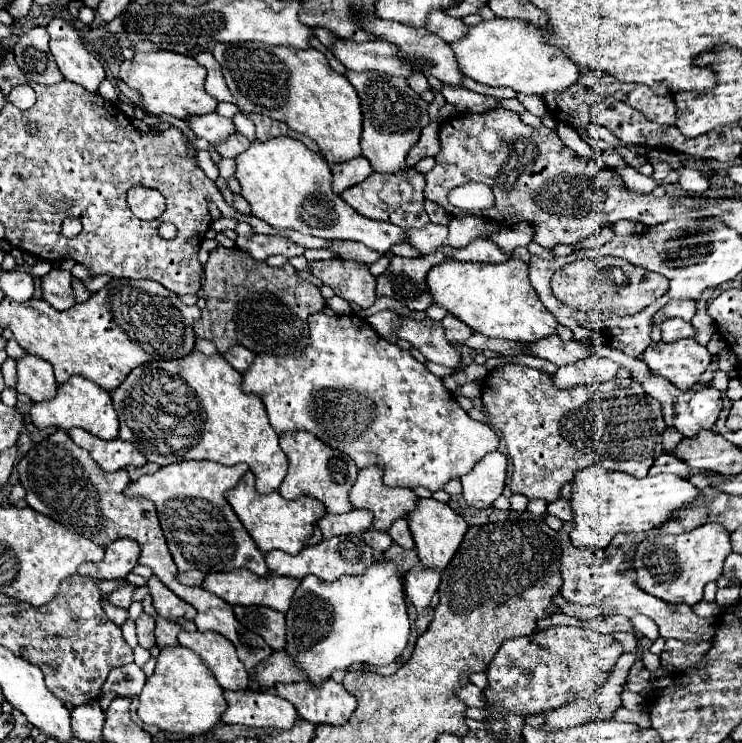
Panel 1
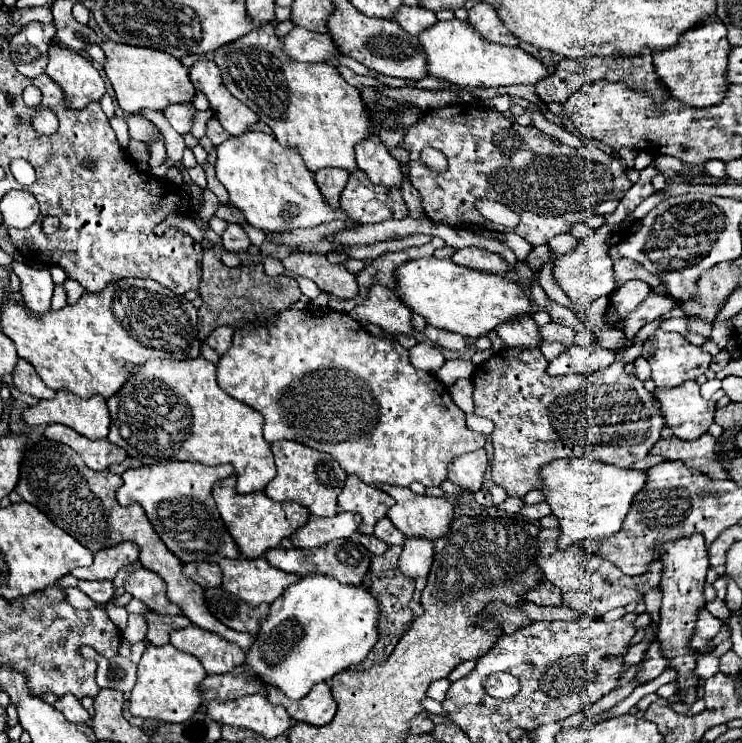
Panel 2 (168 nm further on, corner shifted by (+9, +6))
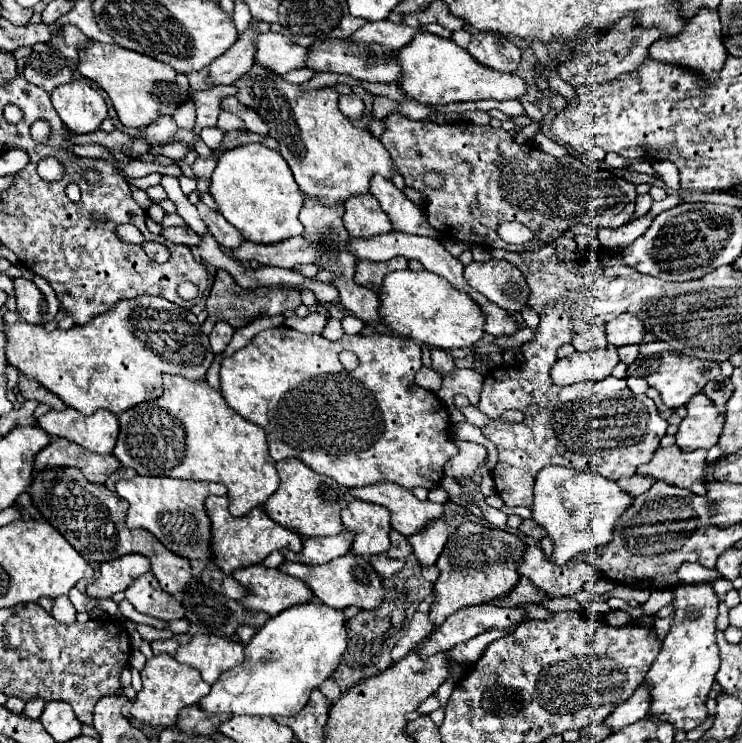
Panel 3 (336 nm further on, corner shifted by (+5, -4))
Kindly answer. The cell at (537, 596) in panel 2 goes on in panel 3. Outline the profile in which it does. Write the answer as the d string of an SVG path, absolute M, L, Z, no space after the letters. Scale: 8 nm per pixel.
M520 576L518 584L506 596L494 598L492 604L498 604L498 606L518 606L518 604L534 604L534 602L540 602L544 598L548 598L548 594L536 590L536 586L532 586L530 580Z

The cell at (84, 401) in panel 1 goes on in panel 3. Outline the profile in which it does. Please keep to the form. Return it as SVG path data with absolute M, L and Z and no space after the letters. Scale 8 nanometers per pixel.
M74 408L50 410L38 418L38 426L50 436L66 438L96 454L112 454L118 440L118 418L108 410L84 416Z

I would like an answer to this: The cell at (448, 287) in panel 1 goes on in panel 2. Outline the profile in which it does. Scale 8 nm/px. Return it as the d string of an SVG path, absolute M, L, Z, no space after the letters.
M434 256L410 260L396 270L398 294L402 302L416 314L422 314L428 324L458 332L466 338L480 338L504 322L520 316L530 316L530 296L510 278L456 266L452 260L438 260Z

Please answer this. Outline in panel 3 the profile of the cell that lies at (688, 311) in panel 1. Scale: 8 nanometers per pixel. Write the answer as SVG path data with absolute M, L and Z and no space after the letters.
M620 314L604 324L604 334L608 344L616 348L626 344L640 344L644 336L644 326L640 324L640 320L636 320L636 316Z

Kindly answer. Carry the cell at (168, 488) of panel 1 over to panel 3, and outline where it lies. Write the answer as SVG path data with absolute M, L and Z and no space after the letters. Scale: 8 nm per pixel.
M136 476L130 480L118 480L116 492L130 502L126 526L152 532L170 552L188 560L210 562L210 518L204 510L204 500L210 494L226 496L224 484L216 482L192 482L176 478L146 478Z

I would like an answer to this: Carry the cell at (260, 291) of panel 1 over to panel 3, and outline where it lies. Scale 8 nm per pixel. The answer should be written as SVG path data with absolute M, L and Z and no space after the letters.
M218 270L216 280L212 284L210 296L206 300L206 310L208 310L208 320L202 324L202 332L210 334L210 330L214 328L214 324L218 320L226 320L232 328L242 328L248 326L252 320L260 318L260 316L274 316L274 314L282 314L284 310L294 310L298 308L300 302L300 292L294 288L256 288L252 292L240 288L232 276L228 276L228 272Z

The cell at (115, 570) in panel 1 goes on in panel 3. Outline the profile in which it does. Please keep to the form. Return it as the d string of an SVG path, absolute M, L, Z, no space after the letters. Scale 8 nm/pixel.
M126 554L126 556L120 556L116 560L102 562L100 564L100 578L86 588L86 594L90 598L112 598L116 592L126 590L138 576L146 574L148 570L150 570L150 562L142 554Z

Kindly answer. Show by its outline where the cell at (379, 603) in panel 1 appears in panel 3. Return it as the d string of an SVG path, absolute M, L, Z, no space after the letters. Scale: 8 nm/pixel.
M320 602L296 604L296 608L270 618L254 634L244 648L244 662L226 670L198 706L208 716L296 716L306 706L310 692L336 670L340 656L346 652L346 634L346 620L340 610Z

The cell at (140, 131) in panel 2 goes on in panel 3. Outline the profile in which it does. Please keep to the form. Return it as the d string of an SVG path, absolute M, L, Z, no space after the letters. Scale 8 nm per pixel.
M172 142L172 144L164 144L160 148L152 148L152 154L162 154L162 156L168 156L172 160L182 160L186 154L188 154L188 144L184 142Z

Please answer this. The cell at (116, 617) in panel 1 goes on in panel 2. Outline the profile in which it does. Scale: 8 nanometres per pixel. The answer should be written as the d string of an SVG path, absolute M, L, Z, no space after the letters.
M66 588L66 598L74 608L96 608L96 602L88 598L80 588Z

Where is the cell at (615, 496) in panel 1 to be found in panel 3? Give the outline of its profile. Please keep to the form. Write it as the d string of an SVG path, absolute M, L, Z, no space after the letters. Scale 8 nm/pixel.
M548 466L536 476L532 520L546 530L554 544L552 562L562 566L574 556L604 546L614 538L614 524L630 506L632 498L616 482L594 472L576 472L564 466Z

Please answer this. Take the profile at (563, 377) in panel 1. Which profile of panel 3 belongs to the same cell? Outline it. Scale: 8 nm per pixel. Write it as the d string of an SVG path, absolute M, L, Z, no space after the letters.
M612 346L602 350L574 352L568 358L556 360L556 364L550 370L550 378L554 384L576 384L584 380L598 382L608 378L618 362L618 352Z

